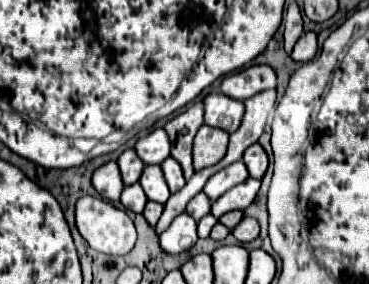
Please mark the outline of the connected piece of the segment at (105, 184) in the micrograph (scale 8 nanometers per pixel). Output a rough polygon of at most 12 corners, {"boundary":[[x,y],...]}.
{"boundary":[[116,162],[100,166],[92,184],[102,198],[120,200],[124,182]]}

